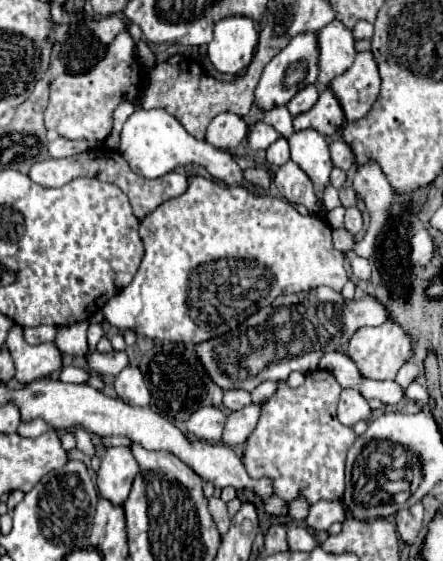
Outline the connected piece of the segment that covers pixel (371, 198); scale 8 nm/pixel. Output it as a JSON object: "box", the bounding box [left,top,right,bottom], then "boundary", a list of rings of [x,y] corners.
{"box":[354,162,394,258],"boundary":[[[368,162],[360,168],[356,168],[354,190],[366,202],[366,210],[370,214],[368,232],[354,246],[354,252],[362,258],[370,258],[375,253],[376,241],[378,234],[382,232],[382,226],[386,226],[386,222],[390,220],[394,192],[390,188],[386,176],[374,162]]]}

